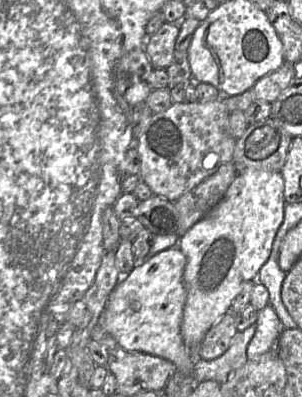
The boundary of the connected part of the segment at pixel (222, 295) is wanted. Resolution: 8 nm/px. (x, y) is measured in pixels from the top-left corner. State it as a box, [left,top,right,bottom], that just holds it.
[178,168,284,352]

